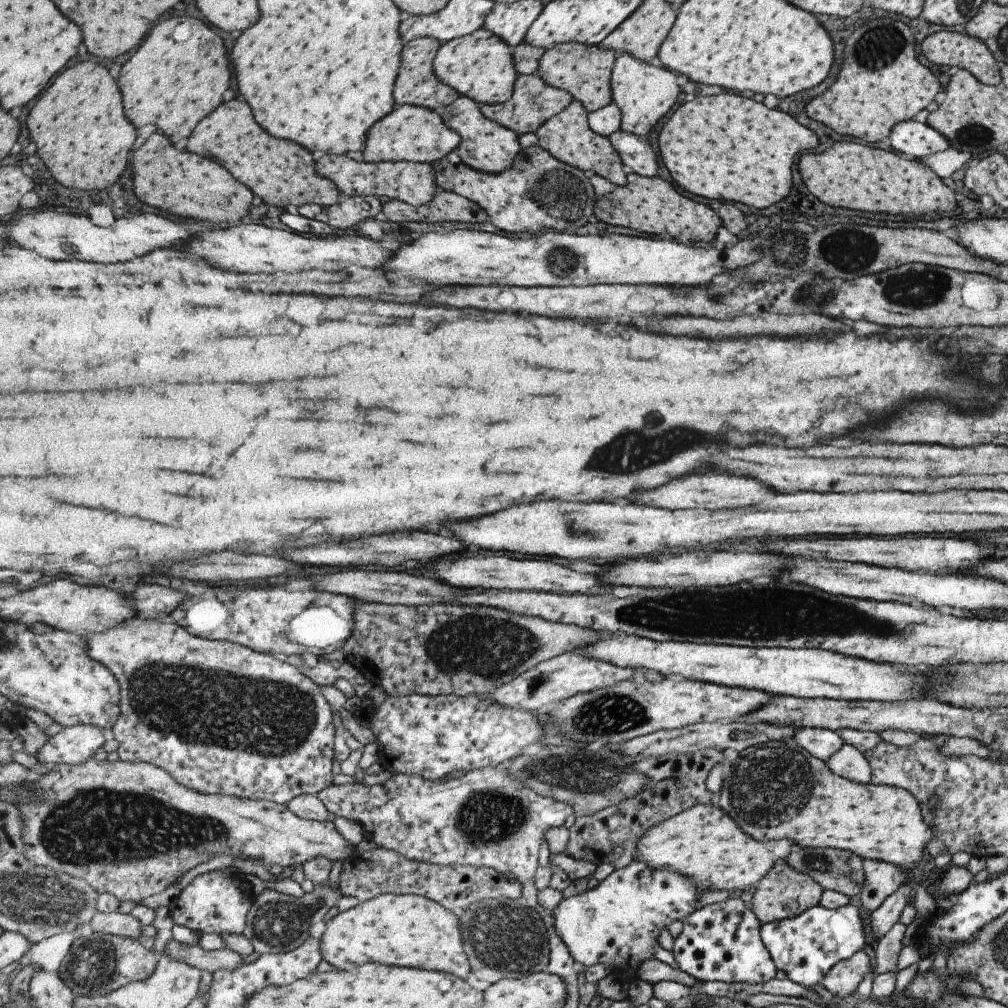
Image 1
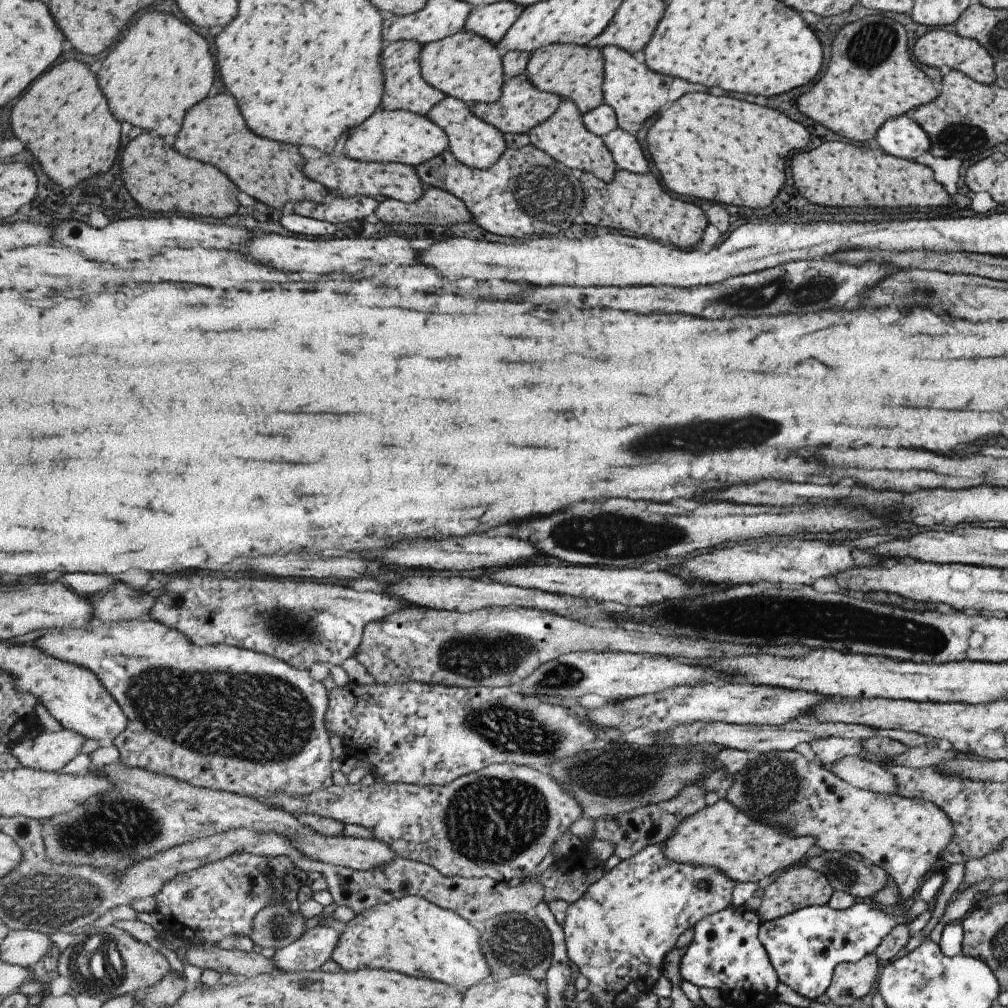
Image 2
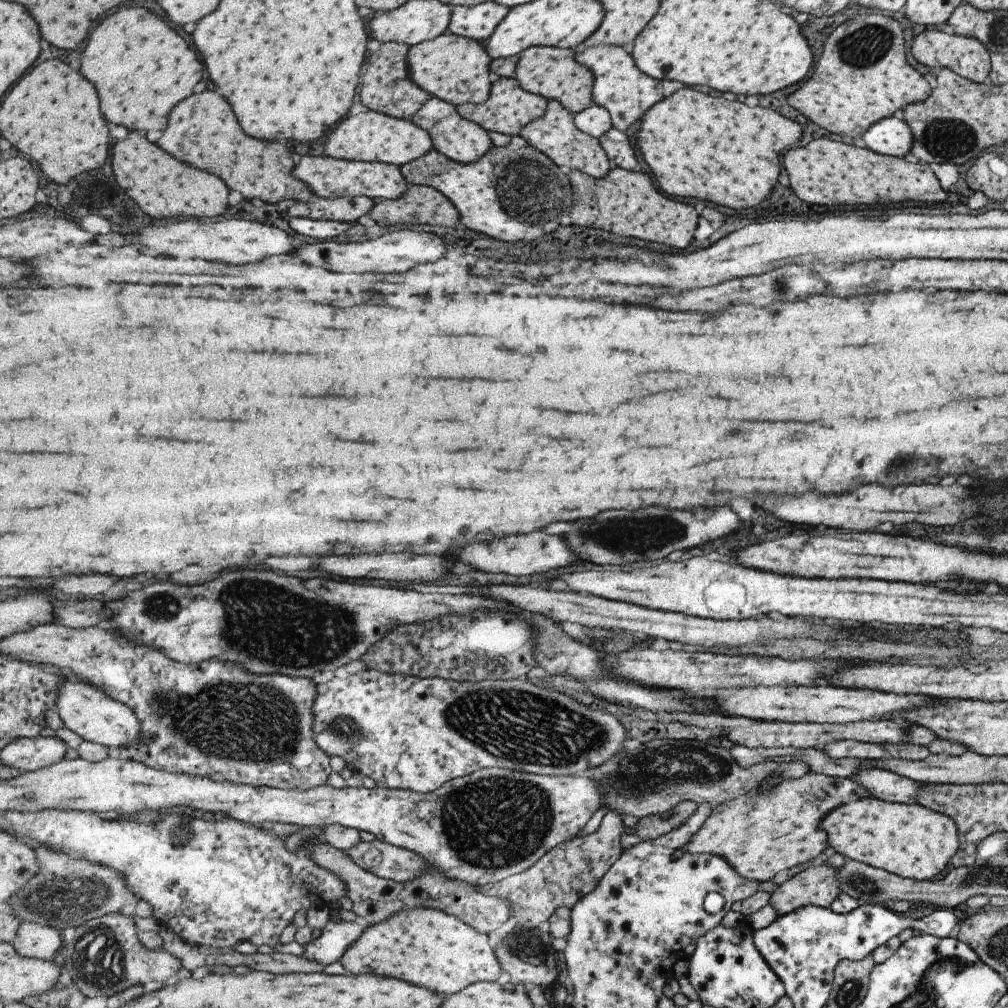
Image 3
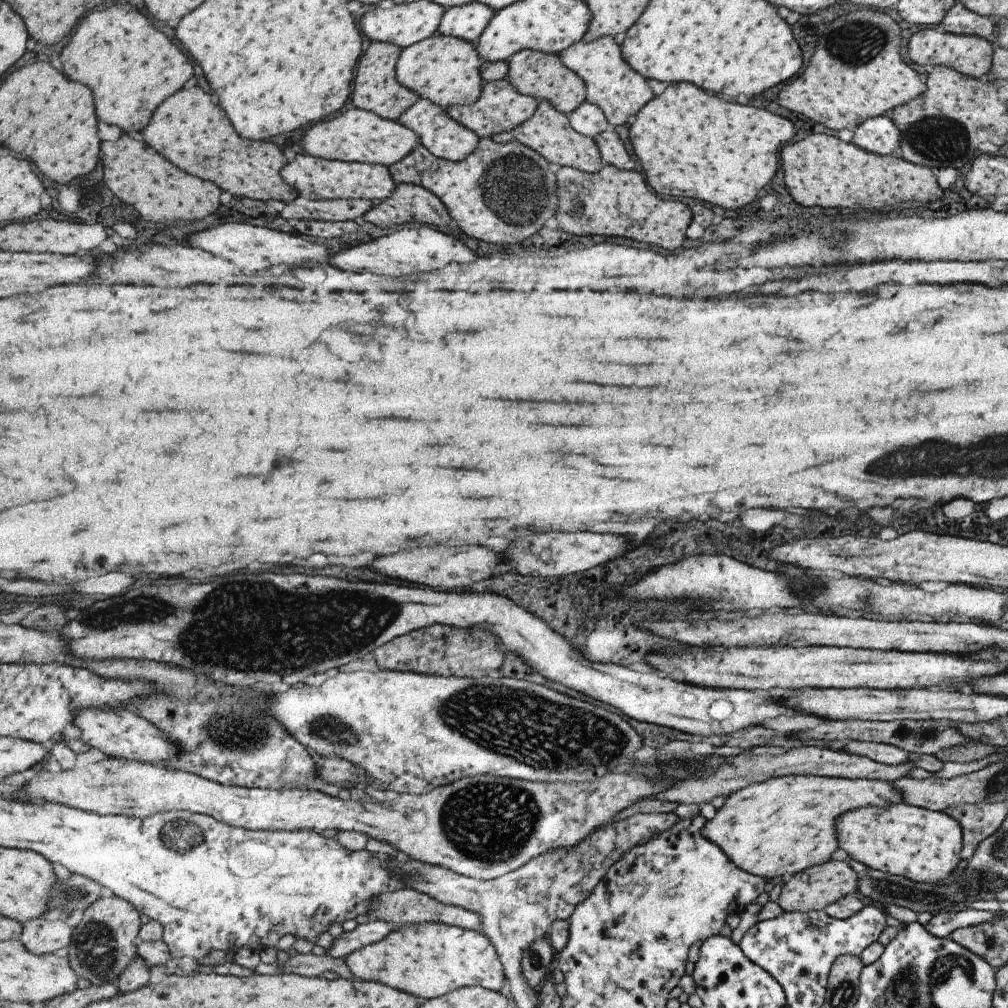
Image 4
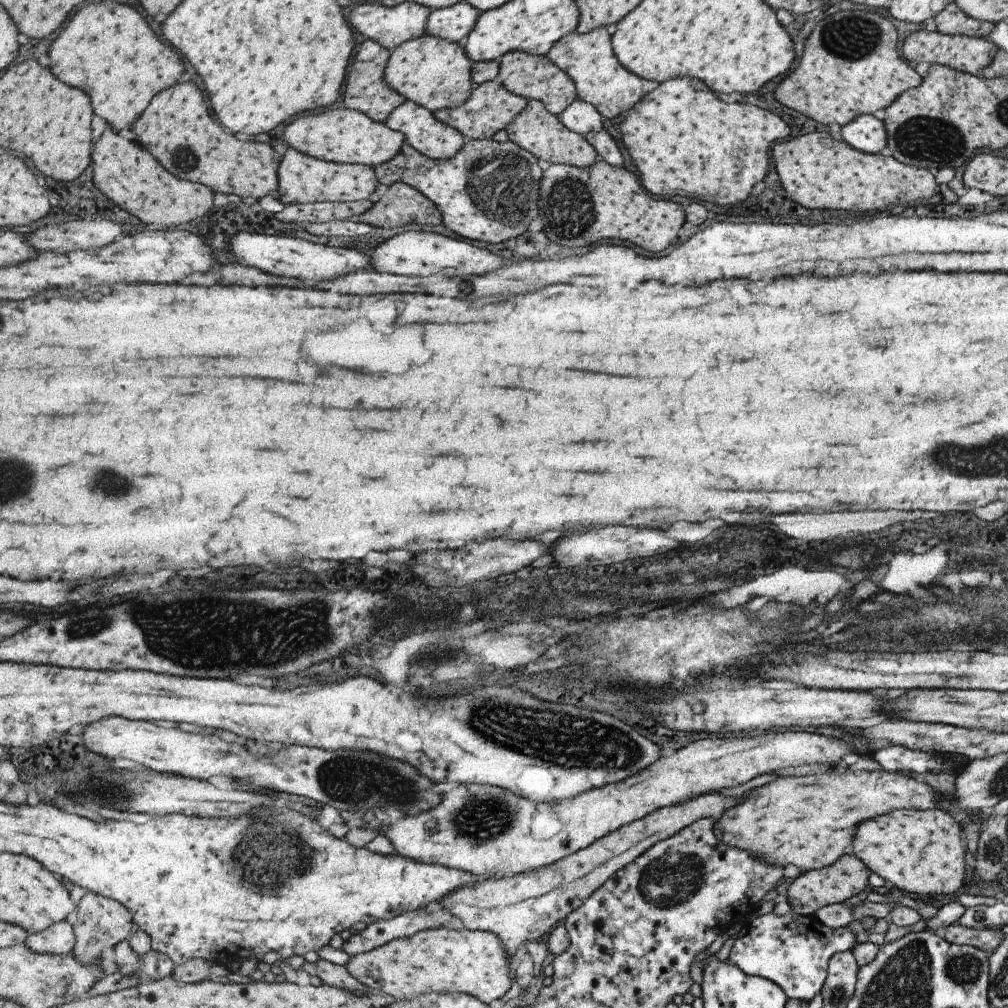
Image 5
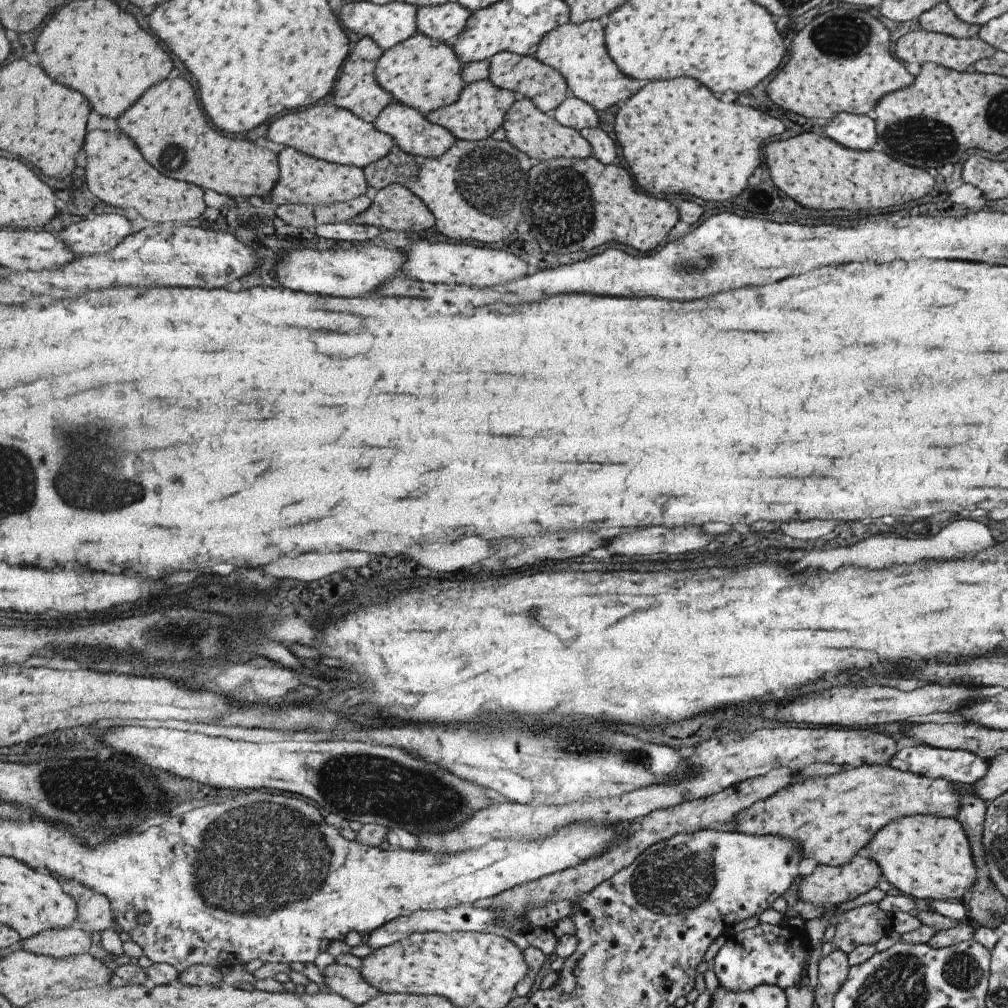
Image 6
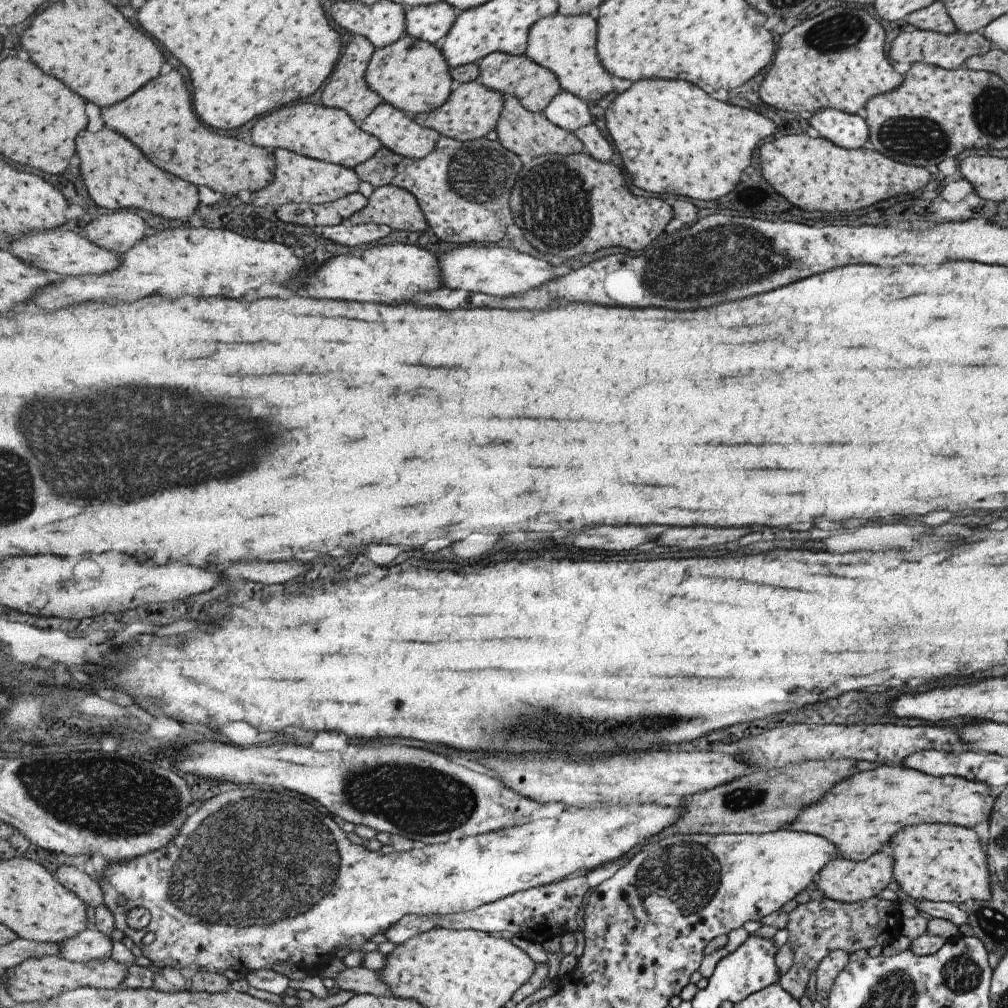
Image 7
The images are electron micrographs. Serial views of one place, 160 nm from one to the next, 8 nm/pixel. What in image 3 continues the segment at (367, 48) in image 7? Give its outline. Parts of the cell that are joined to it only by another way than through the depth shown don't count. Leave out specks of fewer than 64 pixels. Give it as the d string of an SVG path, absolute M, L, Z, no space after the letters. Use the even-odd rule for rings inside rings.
M387 42L371 58L371 66L363 76L363 94L361 94L361 100L365 106L369 106L369 110L411 120L426 105L426 102L434 97L410 77L408 64L410 48L407 43Z

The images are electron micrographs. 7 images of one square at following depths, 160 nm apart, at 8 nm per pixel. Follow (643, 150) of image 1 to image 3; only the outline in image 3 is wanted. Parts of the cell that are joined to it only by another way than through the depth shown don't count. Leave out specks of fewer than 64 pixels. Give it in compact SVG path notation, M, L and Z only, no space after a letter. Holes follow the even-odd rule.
M611 129L605 135L597 138L601 148L605 151L611 166L625 170L640 171L641 166L635 158L635 152L627 141L624 132Z

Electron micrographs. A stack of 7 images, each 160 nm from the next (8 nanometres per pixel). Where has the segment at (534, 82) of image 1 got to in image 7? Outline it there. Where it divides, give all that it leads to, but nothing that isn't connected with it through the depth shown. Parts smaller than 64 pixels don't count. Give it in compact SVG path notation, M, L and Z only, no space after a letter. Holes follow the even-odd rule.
M479 80L471 81L454 89L449 100L445 105L441 105L441 108L419 113L413 118L423 126L438 130L442 136L464 142L482 139L491 130L497 130L507 97L502 92L486 87Z

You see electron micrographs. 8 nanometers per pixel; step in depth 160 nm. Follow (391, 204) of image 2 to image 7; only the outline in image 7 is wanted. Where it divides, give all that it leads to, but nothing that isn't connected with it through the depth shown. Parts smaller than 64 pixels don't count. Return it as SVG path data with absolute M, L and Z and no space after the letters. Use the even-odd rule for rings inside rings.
M379 187L374 189L369 199L366 208L349 219L353 225L375 223L409 232L425 232L429 228L429 220L418 198L403 187Z

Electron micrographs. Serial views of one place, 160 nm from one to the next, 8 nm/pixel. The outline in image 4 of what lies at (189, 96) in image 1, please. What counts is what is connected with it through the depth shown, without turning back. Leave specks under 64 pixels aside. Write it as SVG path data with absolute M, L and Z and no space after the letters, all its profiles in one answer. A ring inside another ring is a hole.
M115 4L87 16L61 58L71 78L95 90L99 120L117 124L125 132L147 128L155 110L179 92L195 72L189 56L131 4Z

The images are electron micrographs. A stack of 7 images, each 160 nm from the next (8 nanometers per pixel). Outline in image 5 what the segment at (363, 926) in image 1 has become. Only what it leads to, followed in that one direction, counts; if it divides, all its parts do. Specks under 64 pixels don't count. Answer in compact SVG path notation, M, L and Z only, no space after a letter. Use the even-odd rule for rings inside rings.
M439 928L389 942L371 952L353 955L345 965L362 984L398 1000L432 993L461 992L491 1004L493 1000L505 998L511 990L510 961L505 942L493 932L466 928L459 932Z

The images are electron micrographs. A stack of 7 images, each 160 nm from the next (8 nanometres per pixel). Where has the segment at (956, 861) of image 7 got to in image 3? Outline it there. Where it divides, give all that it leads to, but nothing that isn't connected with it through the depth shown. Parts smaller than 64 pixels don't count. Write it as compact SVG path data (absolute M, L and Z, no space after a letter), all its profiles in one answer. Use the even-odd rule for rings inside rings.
M865 795L835 807L824 816L820 828L825 834L829 832L829 846L837 854L911 881L930 881L935 878L959 848L956 824L948 816L915 802L892 803Z

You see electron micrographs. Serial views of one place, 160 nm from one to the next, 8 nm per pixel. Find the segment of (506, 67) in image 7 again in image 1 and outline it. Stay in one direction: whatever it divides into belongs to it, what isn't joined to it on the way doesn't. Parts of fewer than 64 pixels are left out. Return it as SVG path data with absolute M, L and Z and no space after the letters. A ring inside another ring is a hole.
M577 41L562 43L548 49L543 55L537 74L541 75L551 86L567 89L575 100L582 102L582 106L589 114L612 102L611 72L615 66L616 56L617 52L614 50L602 48L599 45L587 45Z

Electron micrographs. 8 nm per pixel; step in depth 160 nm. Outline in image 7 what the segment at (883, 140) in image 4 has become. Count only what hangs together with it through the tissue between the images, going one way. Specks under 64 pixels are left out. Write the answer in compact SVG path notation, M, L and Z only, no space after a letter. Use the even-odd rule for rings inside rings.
M819 108L807 120L810 132L843 149L862 149L867 142L867 124L857 115Z

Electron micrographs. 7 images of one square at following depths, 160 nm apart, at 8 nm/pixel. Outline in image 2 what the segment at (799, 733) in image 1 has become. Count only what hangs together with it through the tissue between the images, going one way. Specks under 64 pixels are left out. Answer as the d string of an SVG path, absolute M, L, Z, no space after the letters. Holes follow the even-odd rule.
M840 737L817 738L811 740L809 746L815 753L817 762L827 768L845 756L858 756L863 752L863 746L859 742Z

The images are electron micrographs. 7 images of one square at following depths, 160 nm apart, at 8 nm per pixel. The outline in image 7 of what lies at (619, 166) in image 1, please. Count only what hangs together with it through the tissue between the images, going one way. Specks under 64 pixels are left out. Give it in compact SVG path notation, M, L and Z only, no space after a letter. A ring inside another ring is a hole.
M508 96L506 106L499 119L497 128L498 139L509 150L519 156L531 156L533 159L548 153L571 155L583 153L583 142L577 138L573 131L556 126L545 113L534 113L517 97Z

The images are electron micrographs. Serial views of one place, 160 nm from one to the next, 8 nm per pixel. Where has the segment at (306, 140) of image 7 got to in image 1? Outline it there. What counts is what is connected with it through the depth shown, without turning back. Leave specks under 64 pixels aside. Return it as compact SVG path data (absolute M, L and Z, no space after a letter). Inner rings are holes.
M401 105L383 122L379 122L375 130L371 130L371 142L367 142L363 157L367 163L413 161L432 164L457 151L461 144L459 131L447 126L441 112L424 106Z

